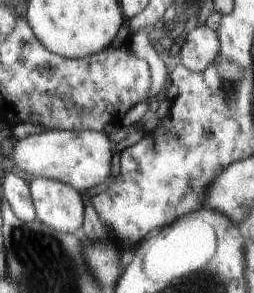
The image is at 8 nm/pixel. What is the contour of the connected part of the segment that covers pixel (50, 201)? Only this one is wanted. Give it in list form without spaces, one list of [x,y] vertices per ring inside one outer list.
[[[36,176],[29,184],[36,220],[57,232],[78,234],[86,219],[85,203],[70,184]]]

